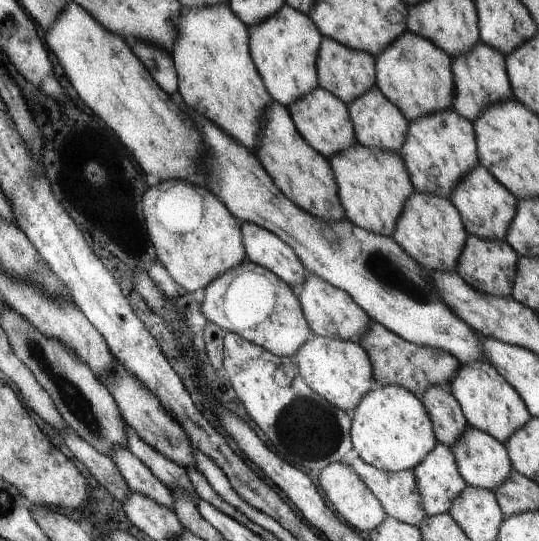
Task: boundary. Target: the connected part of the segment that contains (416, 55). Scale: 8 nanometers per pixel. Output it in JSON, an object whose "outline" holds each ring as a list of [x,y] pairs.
{"outline":[[[407,29],[375,58],[376,86],[401,109],[409,122],[421,116],[453,109],[456,80],[452,57],[437,44]]]}

